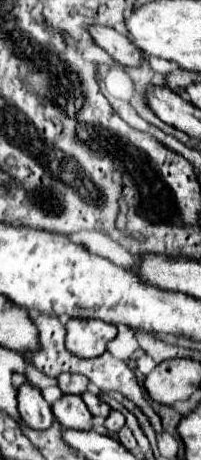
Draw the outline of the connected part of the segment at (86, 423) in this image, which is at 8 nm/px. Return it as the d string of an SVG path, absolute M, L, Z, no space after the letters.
M62 396L54 406L52 412L56 420L70 430L92 430L92 414L84 406L80 396Z

